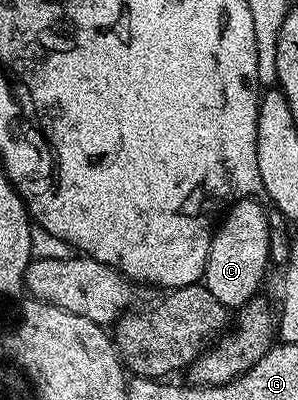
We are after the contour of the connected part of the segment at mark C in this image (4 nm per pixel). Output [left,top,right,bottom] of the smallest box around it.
[203,199,269,309]

